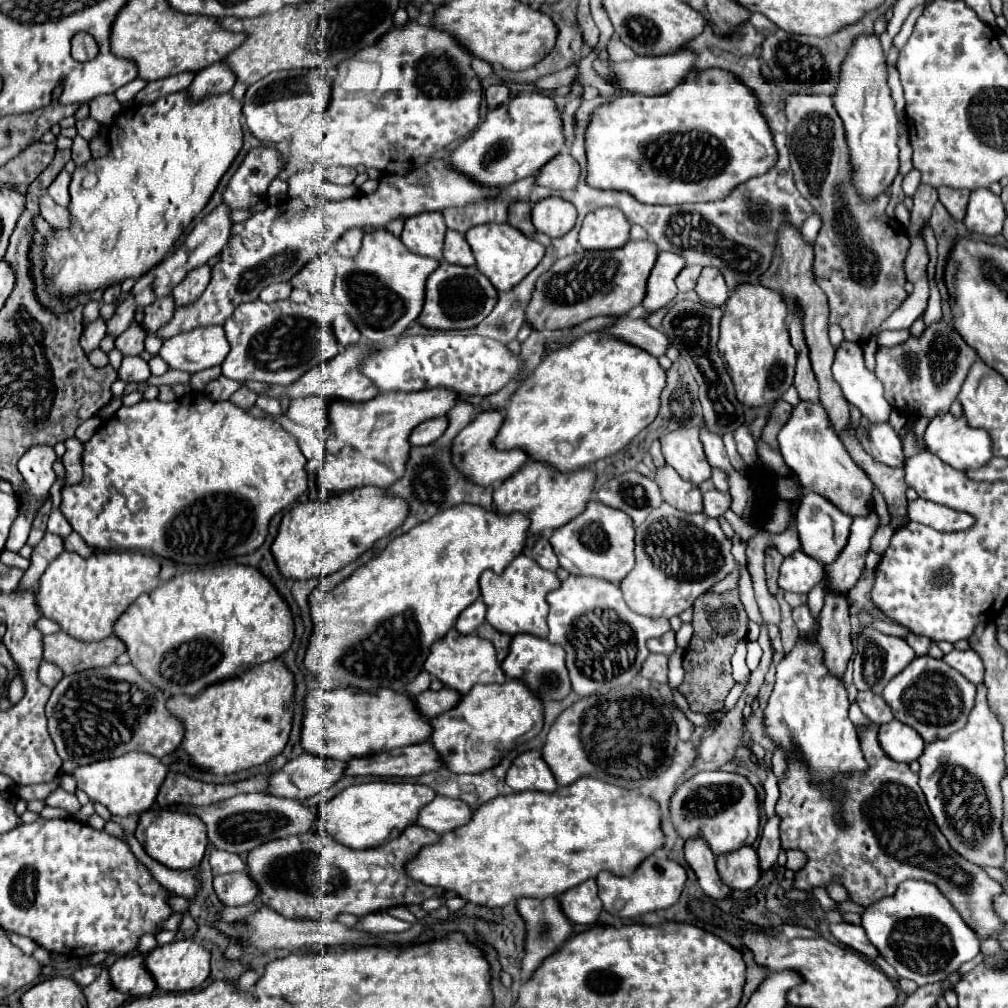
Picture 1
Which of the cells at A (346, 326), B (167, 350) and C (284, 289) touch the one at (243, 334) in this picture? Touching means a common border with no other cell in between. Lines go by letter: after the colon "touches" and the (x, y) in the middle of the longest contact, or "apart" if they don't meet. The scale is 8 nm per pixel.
A: touches (334, 335)
B: touches (228, 344)
C: touches (272, 302)

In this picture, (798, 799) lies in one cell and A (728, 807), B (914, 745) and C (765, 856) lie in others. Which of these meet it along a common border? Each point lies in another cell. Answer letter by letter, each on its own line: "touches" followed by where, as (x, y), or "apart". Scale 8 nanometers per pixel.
A: apart
B: touches (885, 752)
C: touches (779, 829)

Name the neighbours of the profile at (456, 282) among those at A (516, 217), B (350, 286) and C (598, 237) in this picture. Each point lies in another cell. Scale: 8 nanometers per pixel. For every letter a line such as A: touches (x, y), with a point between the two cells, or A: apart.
A: apart
B: touches (425, 290)
C: apart

